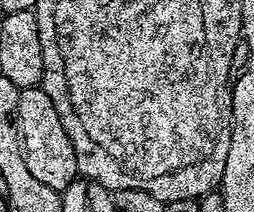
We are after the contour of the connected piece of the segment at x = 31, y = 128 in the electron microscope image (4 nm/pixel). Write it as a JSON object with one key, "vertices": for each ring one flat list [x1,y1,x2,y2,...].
{"vertices":[[43,87,20,89,16,125,20,131,20,145,30,174,34,174,38,182,50,186,55,192,63,193,70,182,77,179,76,155,66,134,66,126,62,126,62,118,58,118,58,110,54,110,54,102,46,95]]}

